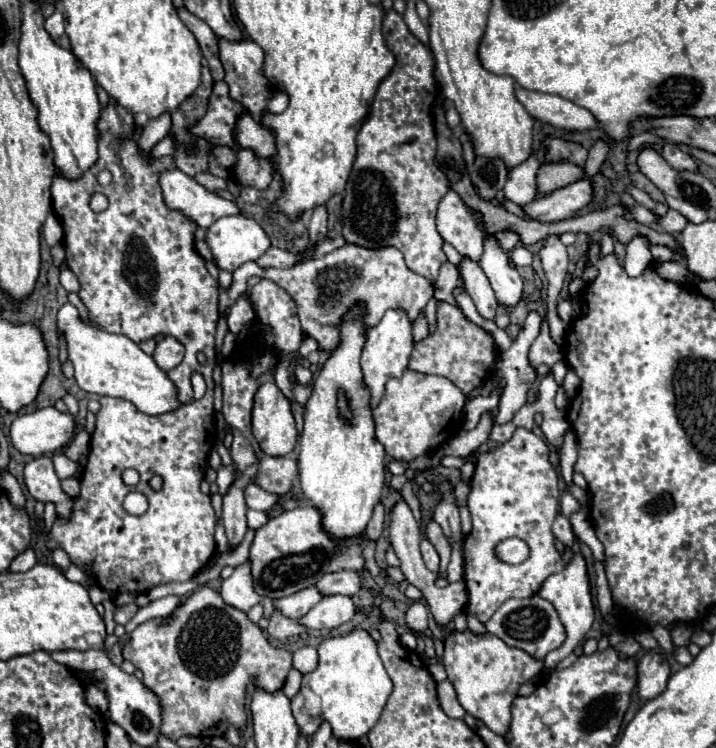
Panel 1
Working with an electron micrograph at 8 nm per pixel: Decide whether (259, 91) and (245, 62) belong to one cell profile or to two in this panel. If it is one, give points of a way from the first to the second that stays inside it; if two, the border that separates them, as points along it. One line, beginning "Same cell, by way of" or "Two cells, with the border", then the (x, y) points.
Same cell, by way of (252, 77)

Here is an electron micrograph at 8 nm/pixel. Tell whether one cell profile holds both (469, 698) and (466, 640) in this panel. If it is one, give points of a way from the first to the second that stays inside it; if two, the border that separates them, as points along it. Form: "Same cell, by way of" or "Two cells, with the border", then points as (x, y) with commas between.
Same cell, by way of (466, 685)

